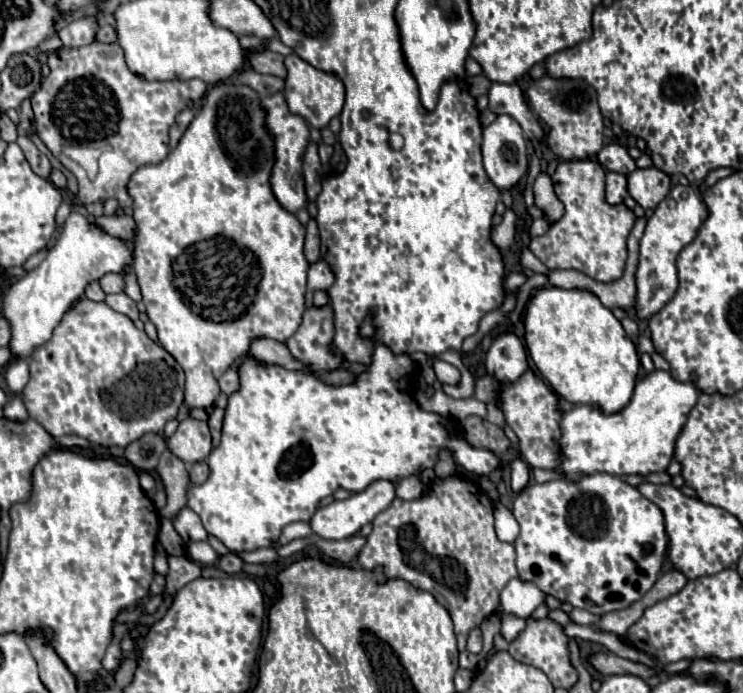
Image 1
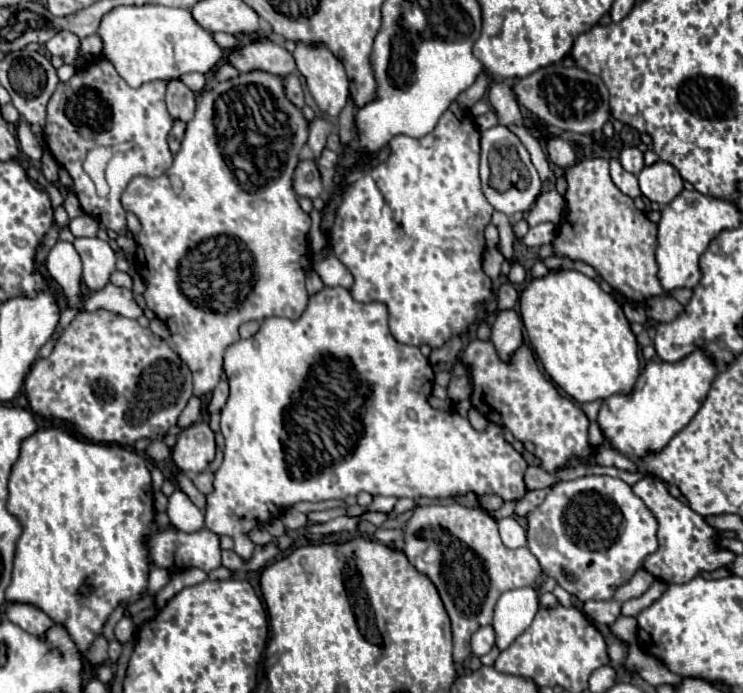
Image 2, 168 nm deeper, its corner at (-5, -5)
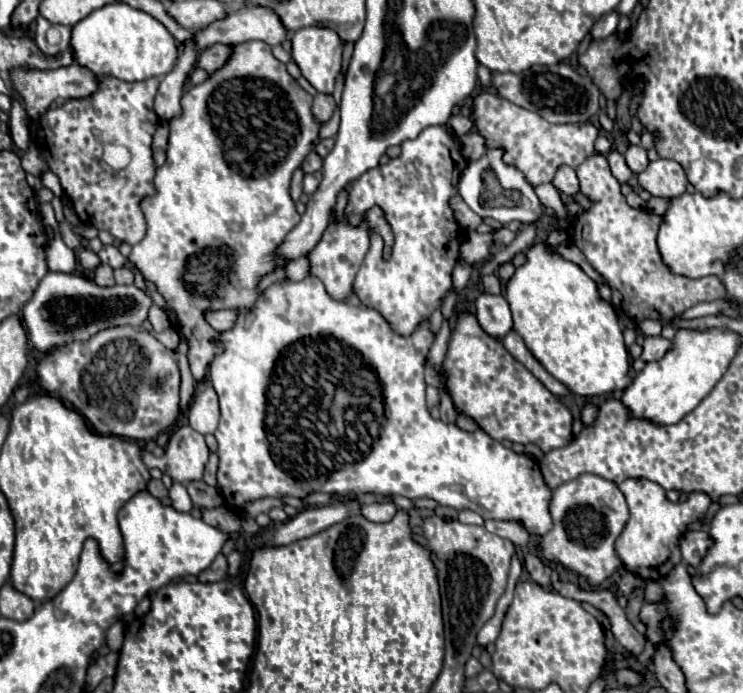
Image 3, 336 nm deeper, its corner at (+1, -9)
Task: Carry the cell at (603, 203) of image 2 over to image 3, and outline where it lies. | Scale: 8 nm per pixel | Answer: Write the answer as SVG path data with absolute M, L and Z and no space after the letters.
M592 154L586 158L576 168L576 176L580 180L580 192L590 200L590 208L576 216L576 230L580 230L582 242L580 250L606 284L622 294L622 310L630 318L636 318L636 322L646 318L674 322L674 318L690 306L724 298L724 286L718 276L688 280L684 276L672 276L672 272L660 264L656 232L662 218L648 210L634 210L626 204L604 154Z

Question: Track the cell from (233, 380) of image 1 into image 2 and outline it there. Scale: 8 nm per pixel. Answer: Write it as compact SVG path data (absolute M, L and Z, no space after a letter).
M222 378L220 384L212 390L212 396L210 396L210 402L208 402L208 406L206 406L206 412L208 412L208 414L220 412L222 406L226 404L226 400L228 400L228 382L226 382L226 378Z

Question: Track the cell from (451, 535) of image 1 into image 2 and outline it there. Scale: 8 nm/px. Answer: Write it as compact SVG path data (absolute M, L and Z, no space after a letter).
M460 504L450 506L422 506L416 508L410 522L404 528L404 552L408 560L428 578L434 582L434 586L440 592L440 598L448 610L448 616L452 620L452 636L454 636L454 662L462 664L470 656L470 636L482 628L492 624L492 614L498 598L508 592L510 588L524 588L534 584L542 576L542 568L536 560L536 556L524 546L510 550L502 544L498 536L496 520L488 516L482 508L466 508Z

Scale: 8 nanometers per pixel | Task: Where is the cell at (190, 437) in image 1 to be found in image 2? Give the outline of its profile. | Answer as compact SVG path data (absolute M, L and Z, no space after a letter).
M200 420L184 428L176 446L172 448L172 460L182 472L190 476L204 472L214 460L214 432L210 426Z

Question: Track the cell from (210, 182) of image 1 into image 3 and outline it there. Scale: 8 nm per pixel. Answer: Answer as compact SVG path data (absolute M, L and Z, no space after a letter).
M248 42L248 44L238 44L232 46L234 54L232 60L228 60L228 64L224 64L224 68L220 68L220 72L214 72L210 76L210 80L192 86L184 96L182 96L182 114L178 118L172 118L170 124L170 140L168 140L168 158L166 164L160 166L156 170L156 180L154 180L154 188L156 194L154 196L144 196L140 202L140 208L144 212L146 218L146 236L132 246L132 254L128 256L128 260L142 272L142 276L152 282L156 286L156 290L162 294L162 298L166 300L168 310L172 312L170 320L176 326L180 338L188 344L188 362L190 362L190 370L196 382L202 382L206 378L208 366L214 360L214 356L218 356L224 348L220 344L220 332L214 330L206 320L204 320L204 312L210 310L250 310L254 308L260 292L258 292L258 284L266 274L272 274L278 268L284 268L288 264L288 260L284 256L278 254L278 246L284 242L286 234L300 222L300 214L296 212L296 206L290 198L290 178L292 172L304 162L304 158L310 152L310 144L316 140L320 124L316 124L312 120L312 96L306 94L296 80L286 72L286 66L276 60L270 52L270 46L264 42Z

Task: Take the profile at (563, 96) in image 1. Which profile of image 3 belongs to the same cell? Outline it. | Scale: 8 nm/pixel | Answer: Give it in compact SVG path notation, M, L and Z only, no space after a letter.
M560 62L554 66L536 66L522 74L494 72L492 86L502 98L514 102L516 106L522 106L526 110L540 114L544 120L548 120L552 124L580 124L580 122L592 120L598 114L600 90L596 88L596 84L590 78L580 76L566 62Z

